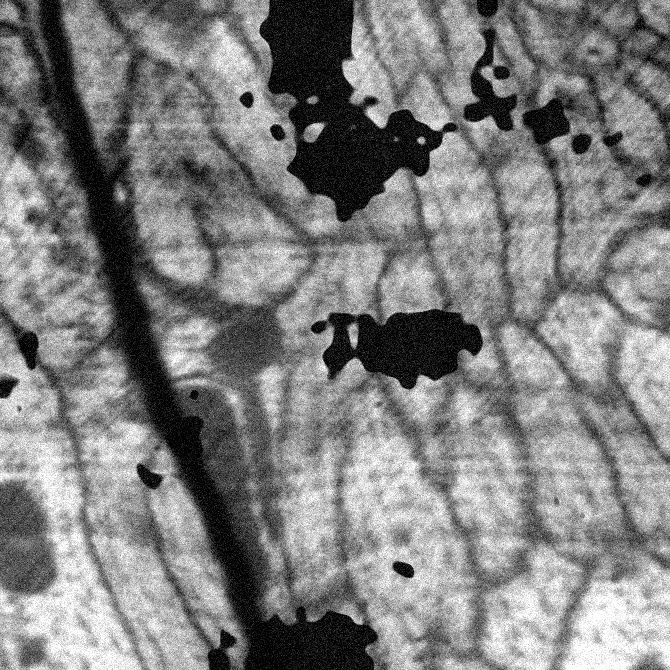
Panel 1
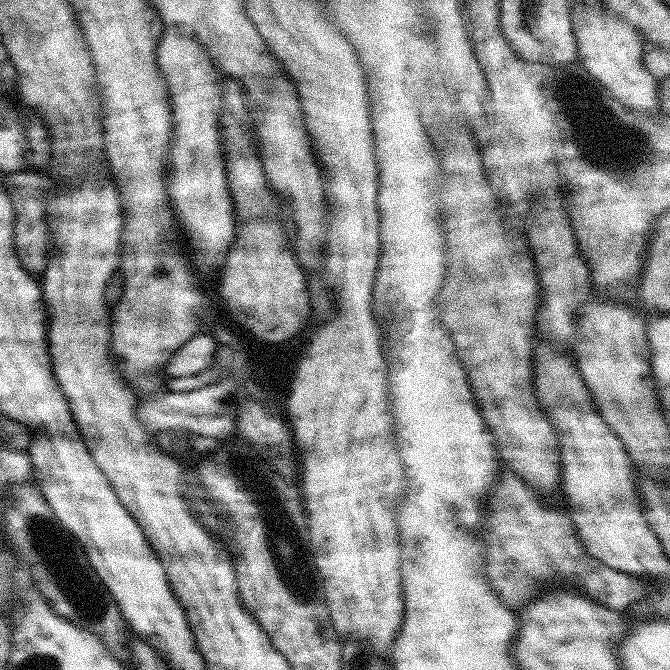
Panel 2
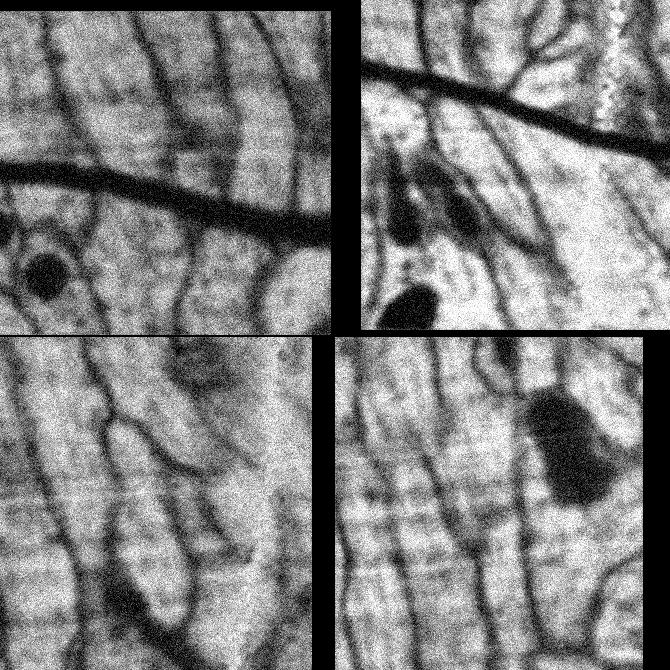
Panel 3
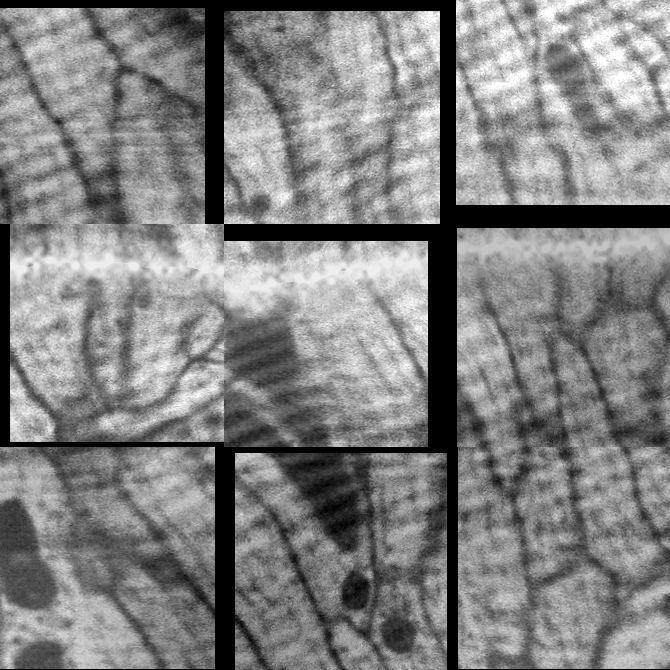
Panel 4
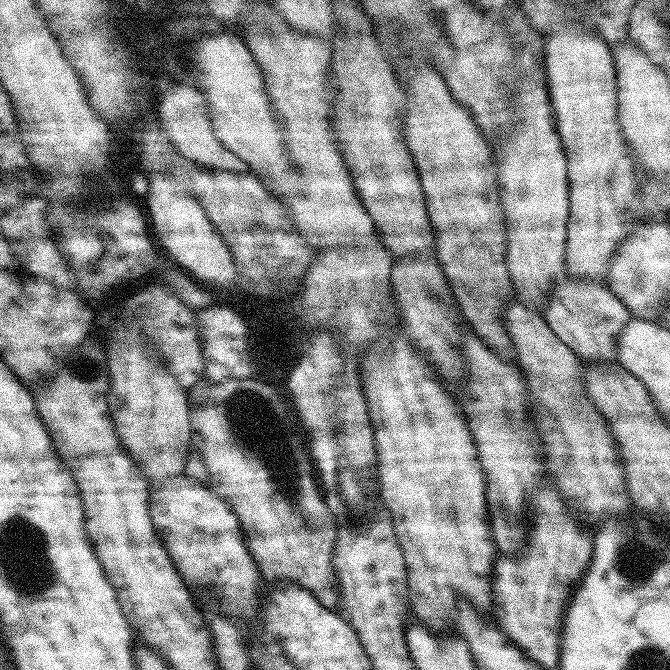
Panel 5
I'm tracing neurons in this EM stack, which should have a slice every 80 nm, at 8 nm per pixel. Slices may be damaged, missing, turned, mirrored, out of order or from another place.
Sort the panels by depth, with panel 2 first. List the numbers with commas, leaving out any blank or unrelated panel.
2, 3, 4, 1, 5

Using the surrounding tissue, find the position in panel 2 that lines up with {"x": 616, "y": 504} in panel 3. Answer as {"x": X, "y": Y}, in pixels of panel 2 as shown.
{"x": 647, "y": 163}

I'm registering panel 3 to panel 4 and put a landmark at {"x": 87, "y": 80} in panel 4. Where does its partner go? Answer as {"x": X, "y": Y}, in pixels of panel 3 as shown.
{"x": 79, "y": 432}

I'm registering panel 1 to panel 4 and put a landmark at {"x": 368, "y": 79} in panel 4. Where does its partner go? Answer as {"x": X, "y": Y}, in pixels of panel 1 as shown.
{"x": 361, "y": 81}

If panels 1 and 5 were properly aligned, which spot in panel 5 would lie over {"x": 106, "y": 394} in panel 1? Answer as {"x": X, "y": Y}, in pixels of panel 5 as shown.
{"x": 92, "y": 428}

